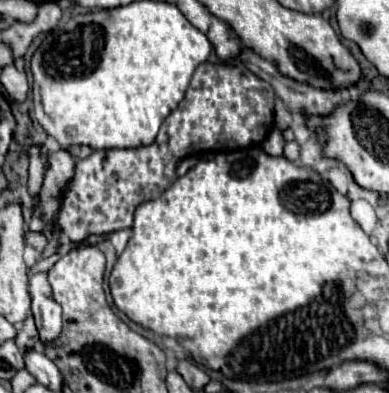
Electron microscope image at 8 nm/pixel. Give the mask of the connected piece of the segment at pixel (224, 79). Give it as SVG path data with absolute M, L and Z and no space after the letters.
M202 63L190 81L186 97L180 105L166 117L162 133L159 133L152 145L138 149L106 149L94 151L90 157L80 159L74 167L74 177L60 193L60 209L56 217L58 229L74 243L82 243L90 235L110 235L120 229L132 227L134 209L150 199L158 199L170 183L176 179L178 161L194 151L220 151L220 149L236 149L260 145L274 127L274 89L270 83L256 77L248 67L240 65L224 65L224 63Z

